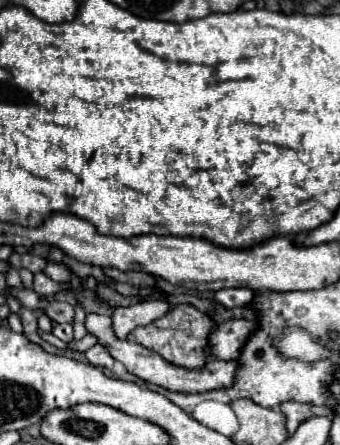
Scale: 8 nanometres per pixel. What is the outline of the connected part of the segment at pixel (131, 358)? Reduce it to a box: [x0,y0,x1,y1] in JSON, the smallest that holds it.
[85,314,237,394]

